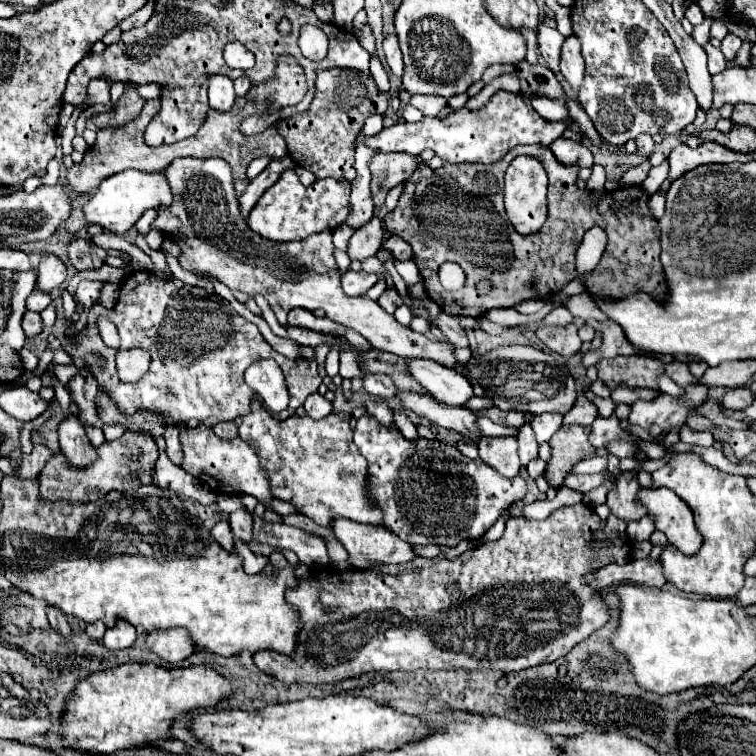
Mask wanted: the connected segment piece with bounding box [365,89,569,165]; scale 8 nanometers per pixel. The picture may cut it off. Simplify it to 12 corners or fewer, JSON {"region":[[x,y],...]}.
{"region":[[517,93],[477,111],[395,123],[365,145],[445,163],[495,163],[517,145],[551,145],[545,121]]}

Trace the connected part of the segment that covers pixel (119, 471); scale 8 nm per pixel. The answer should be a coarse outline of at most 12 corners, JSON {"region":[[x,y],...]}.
{"region":[[129,431],[89,469],[57,453],[39,475],[43,501],[89,503],[149,485],[157,445]]}

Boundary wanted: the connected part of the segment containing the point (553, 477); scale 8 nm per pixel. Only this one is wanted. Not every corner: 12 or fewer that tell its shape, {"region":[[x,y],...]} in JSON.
{"region":[[589,427],[559,429],[551,439],[547,481],[559,487],[571,467],[593,455]]}

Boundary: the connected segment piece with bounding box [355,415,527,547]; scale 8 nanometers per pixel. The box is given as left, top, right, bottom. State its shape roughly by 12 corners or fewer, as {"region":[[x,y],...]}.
{"region":[[355,427],[385,527],[411,545],[479,539],[519,497],[481,459]]}

